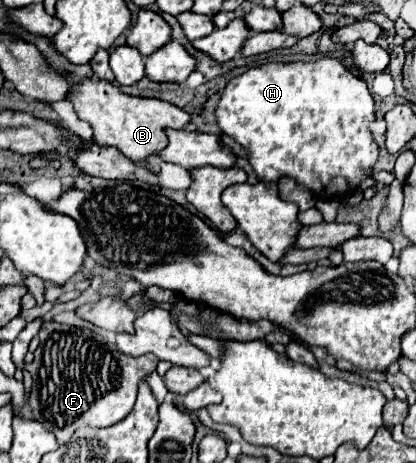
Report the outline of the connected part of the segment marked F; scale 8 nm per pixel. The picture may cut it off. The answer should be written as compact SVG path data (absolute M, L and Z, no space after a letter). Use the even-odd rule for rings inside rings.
M44 322L38 338L40 346L34 352L34 362L26 366L34 380L28 404L32 406L34 418L42 422L46 430L54 432L58 444L66 444L76 428L112 426L130 414L138 384L146 374L152 374L160 362L152 354L130 358L100 332L58 322Z

